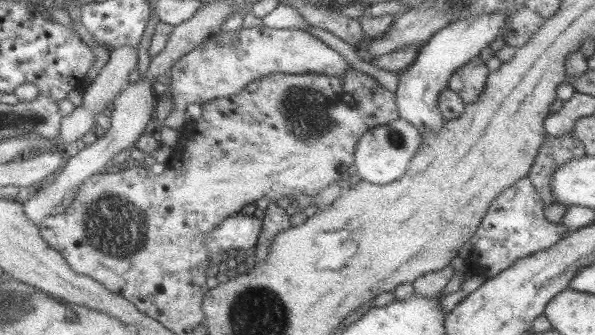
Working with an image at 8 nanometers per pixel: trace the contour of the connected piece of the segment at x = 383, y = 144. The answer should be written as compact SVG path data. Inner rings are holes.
M400 117L389 124L379 125L368 130L360 136L360 141L356 146L357 174L362 180L376 183L376 185L388 185L388 183L400 179L406 173L406 169L422 141L423 135L420 130Z

